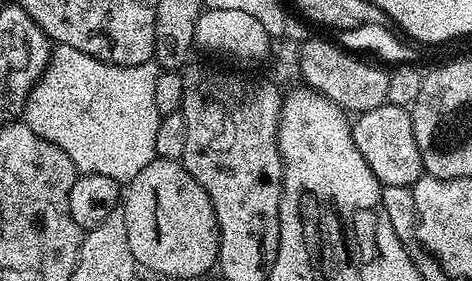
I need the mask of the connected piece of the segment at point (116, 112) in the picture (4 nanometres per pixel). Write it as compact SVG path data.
M55 45L45 71L27 97L22 120L30 129L37 131L41 139L61 147L80 174L109 175L109 179L114 181L129 182L133 175L137 175L137 171L149 167L149 163L156 160L157 127L161 114L157 107L155 88L160 72L154 60L137 67L121 67L93 59L93 55L77 51L77 47Z

